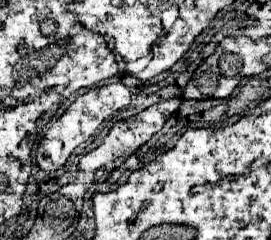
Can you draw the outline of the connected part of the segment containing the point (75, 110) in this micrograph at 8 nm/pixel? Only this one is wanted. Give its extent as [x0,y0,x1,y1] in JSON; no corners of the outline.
[36,82,130,172]

